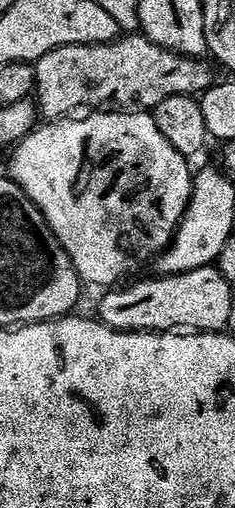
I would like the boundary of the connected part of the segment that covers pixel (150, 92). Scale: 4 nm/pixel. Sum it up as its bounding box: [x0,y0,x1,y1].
[33,33,215,120]

